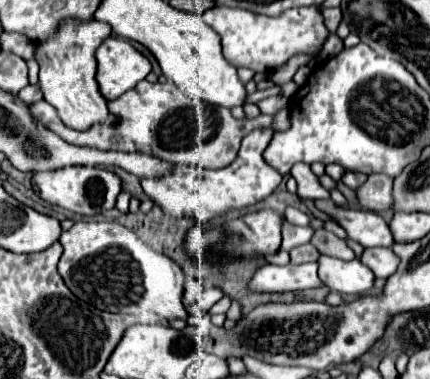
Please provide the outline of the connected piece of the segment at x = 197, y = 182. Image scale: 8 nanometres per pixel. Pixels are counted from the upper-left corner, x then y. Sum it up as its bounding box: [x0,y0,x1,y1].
[142,130,282,224]

